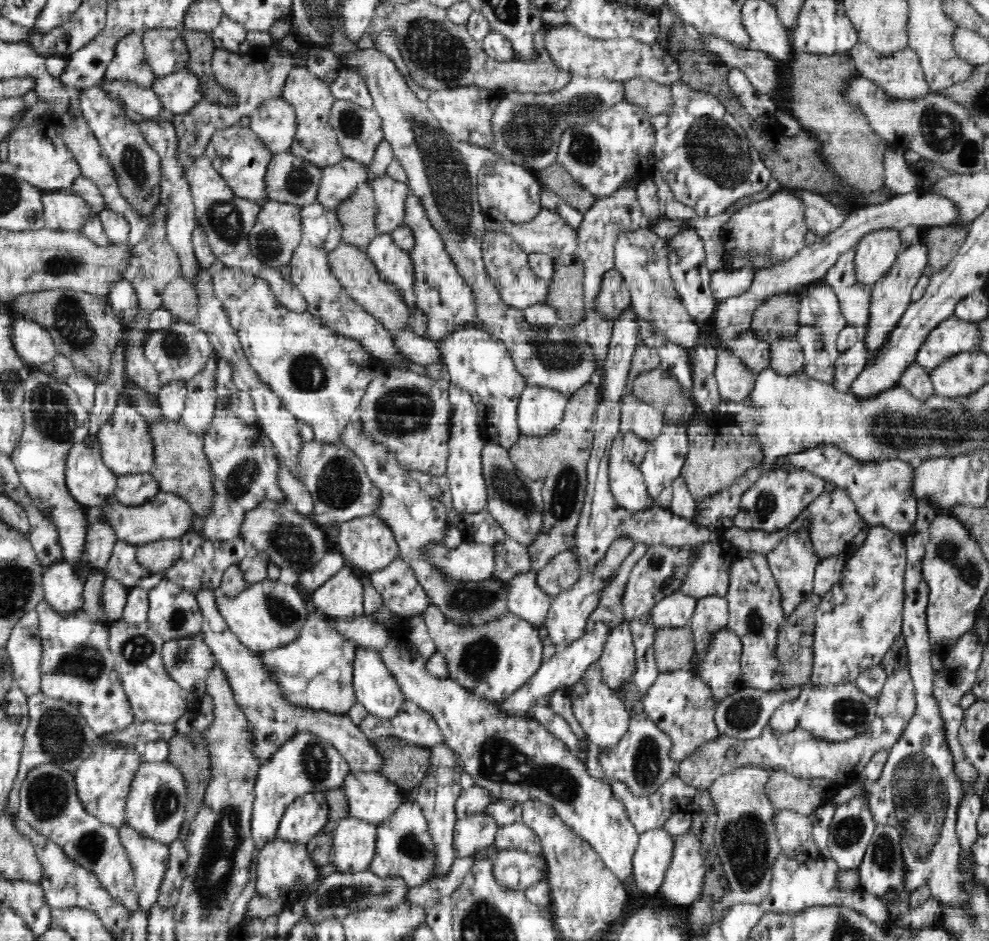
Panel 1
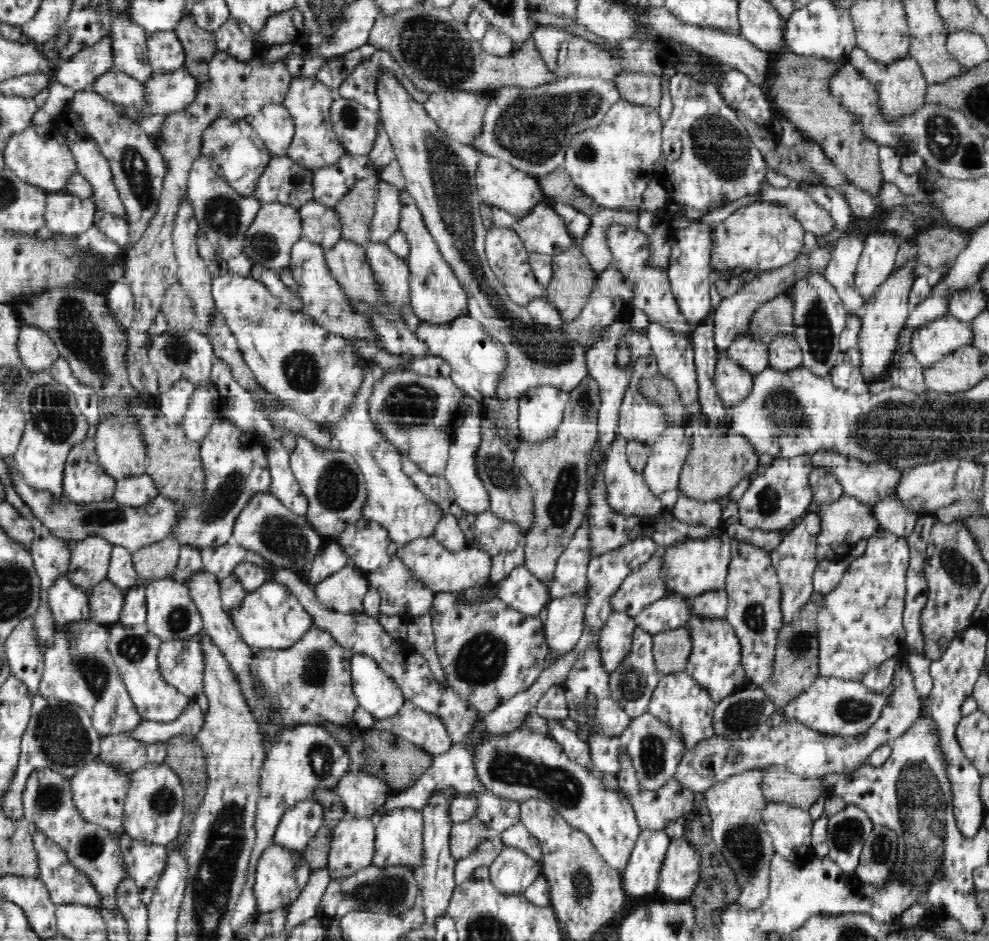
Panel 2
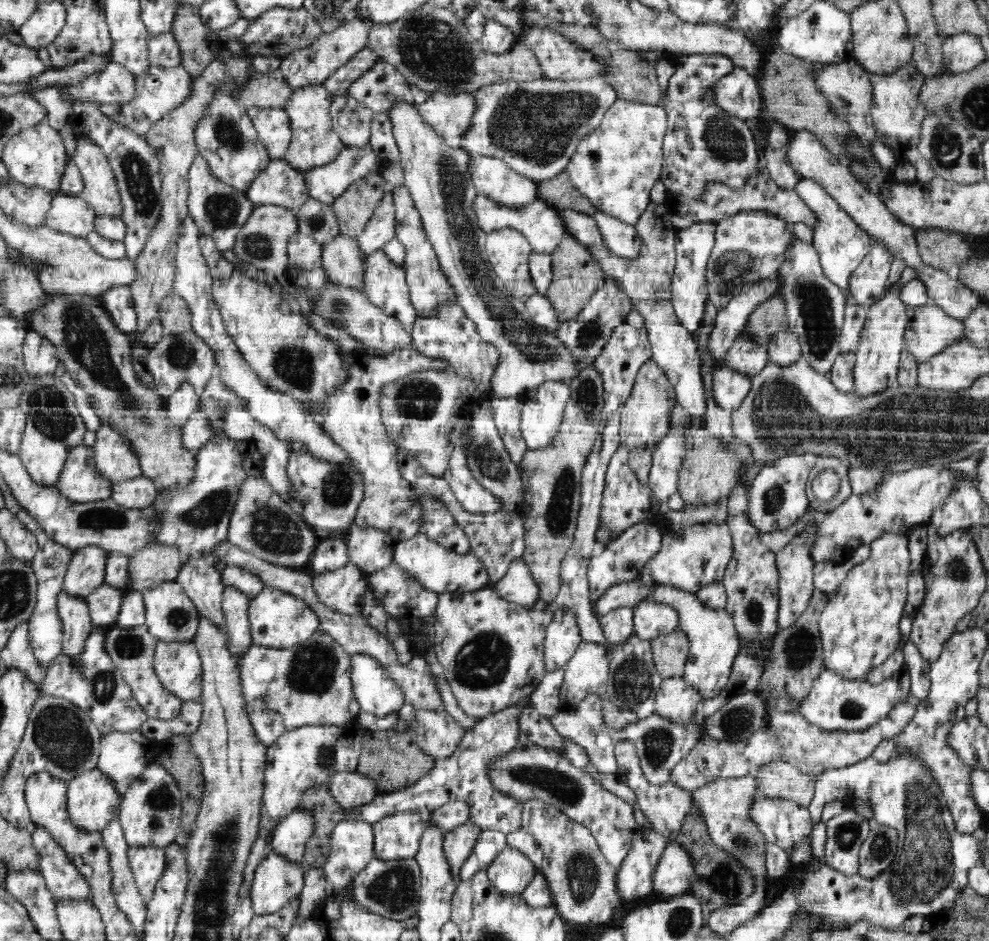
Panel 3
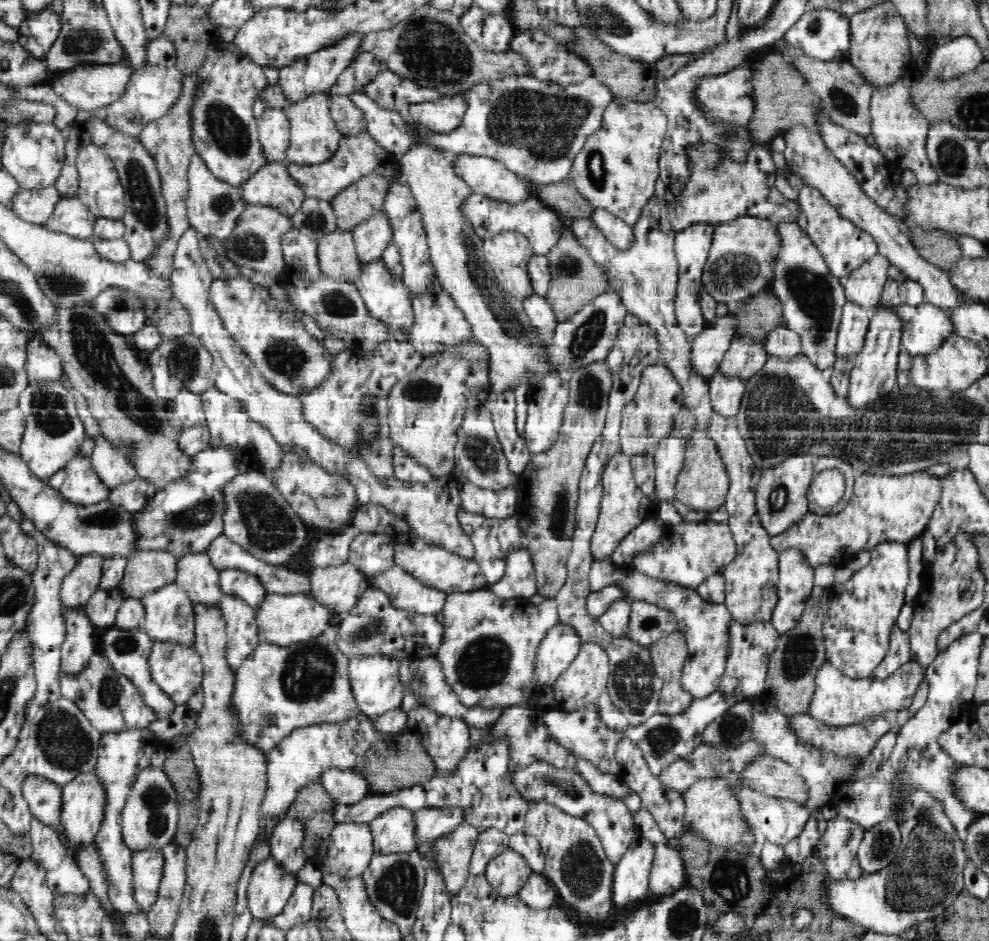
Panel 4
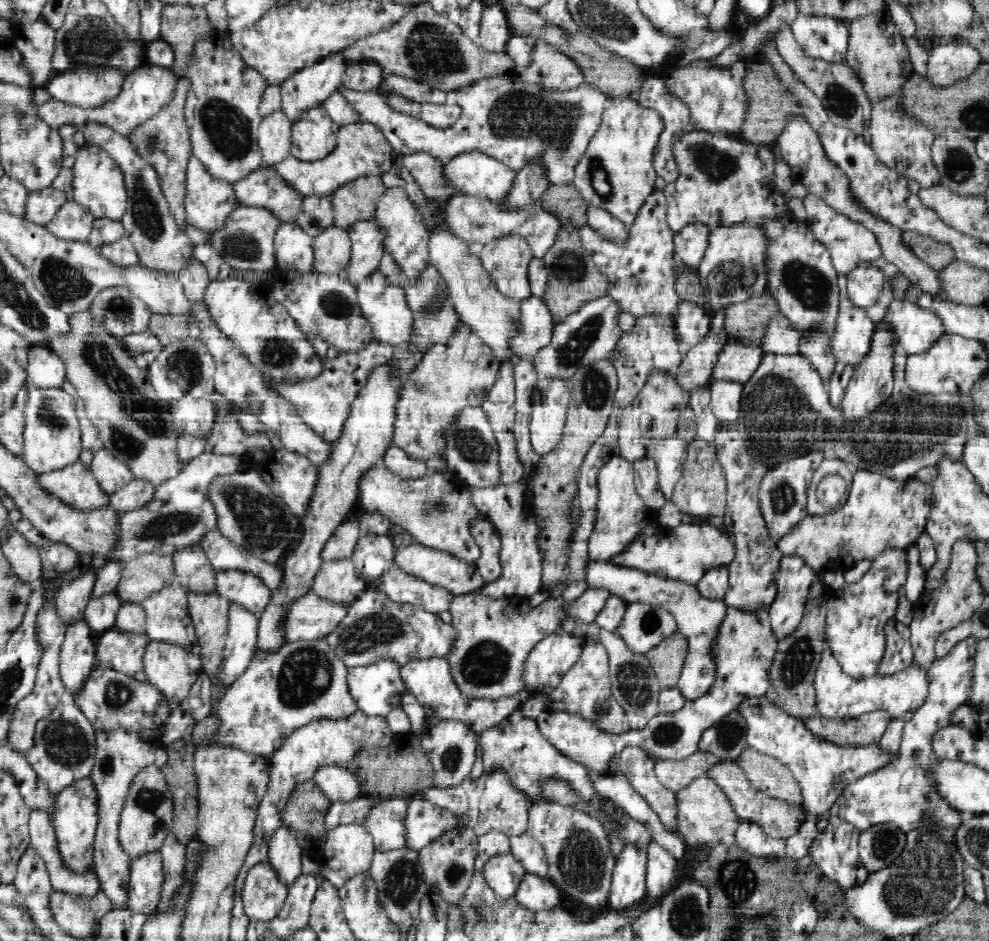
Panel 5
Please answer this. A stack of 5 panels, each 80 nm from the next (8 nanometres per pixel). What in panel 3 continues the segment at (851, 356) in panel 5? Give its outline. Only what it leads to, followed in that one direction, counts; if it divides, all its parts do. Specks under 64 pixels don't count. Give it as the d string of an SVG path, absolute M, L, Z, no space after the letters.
M848 301L839 338L841 353L857 351L866 313L866 306Z

